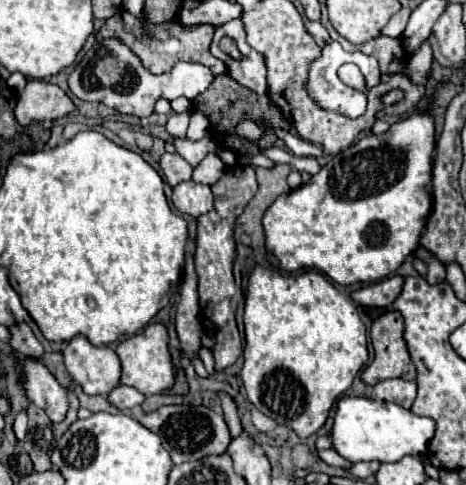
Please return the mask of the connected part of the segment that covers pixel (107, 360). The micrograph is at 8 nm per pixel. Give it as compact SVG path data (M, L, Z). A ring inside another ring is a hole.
M74 336L62 352L64 366L86 394L108 394L120 384L120 360L108 346L92 346L86 336Z

